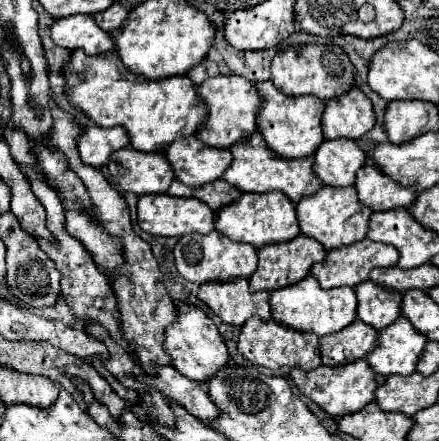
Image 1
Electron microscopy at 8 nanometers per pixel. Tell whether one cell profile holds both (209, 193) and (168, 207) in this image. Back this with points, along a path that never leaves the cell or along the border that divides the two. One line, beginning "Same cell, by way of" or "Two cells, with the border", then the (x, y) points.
Two cells, with the border (167, 193), (173, 197), (186, 197), (201, 200), (202, 202), (205, 202), (213, 211), (216, 212)

